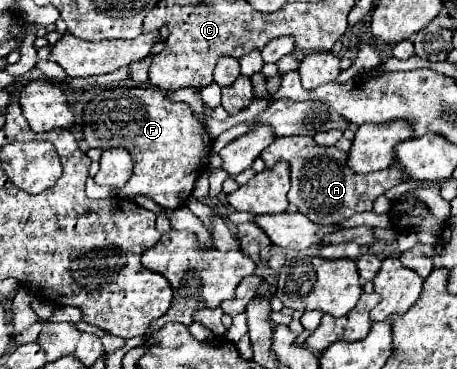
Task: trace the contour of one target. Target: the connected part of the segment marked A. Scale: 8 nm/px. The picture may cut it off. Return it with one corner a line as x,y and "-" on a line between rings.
283,137
275,139
263,153
261,159
265,167
275,167
277,161
287,161
291,167
291,189
289,189
289,203
297,205
299,213
307,215
313,223
319,225
333,225
349,219
355,213
371,211
373,203
379,195
387,193
391,187
403,181
403,173
397,165
375,171
371,175
357,175
347,165
347,153
339,151
337,147
321,147
313,141
313,137

